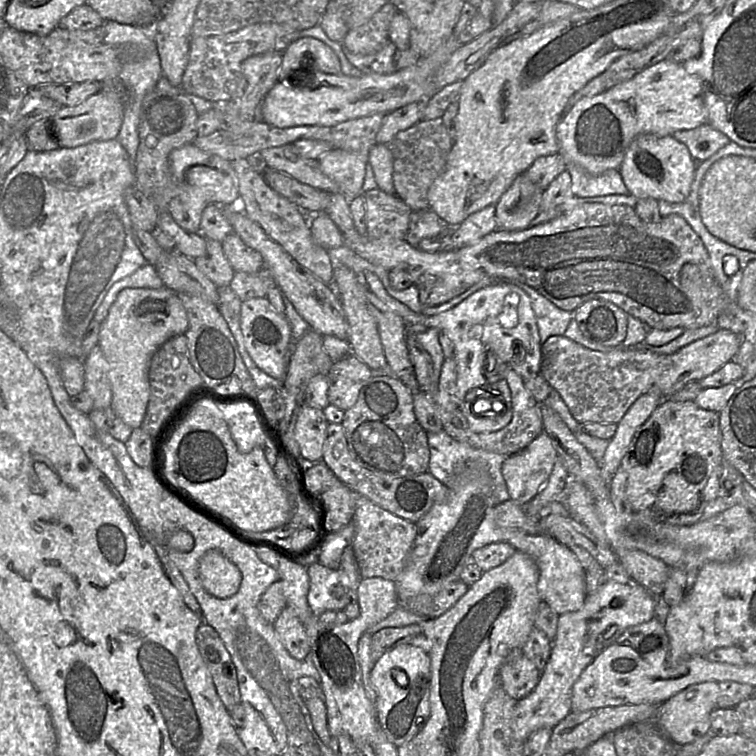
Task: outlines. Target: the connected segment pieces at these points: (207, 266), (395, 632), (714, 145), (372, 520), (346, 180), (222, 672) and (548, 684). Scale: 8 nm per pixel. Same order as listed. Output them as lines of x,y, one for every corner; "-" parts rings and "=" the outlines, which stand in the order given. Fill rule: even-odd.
207,240
206,248
204,256
194,259
195,265
217,287
230,286
235,271
225,257
221,242
=
420,624
381,629
371,636
371,657
375,662
385,652
401,644
410,644
417,635
422,634
=
708,123
690,130
679,130
672,135
675,140
685,144
697,162
710,158
731,142
729,137
=
363,496
355,499
351,522
355,535
351,547
362,579
380,577
396,581
402,572
416,537
416,525
382,509
=
332,149
318,158
321,171
333,180
346,200
362,193
368,155
=
204,622
196,631
196,643
220,700
231,710
240,703
240,693
236,669
227,649
218,633
=
606,580
594,593
588,595
582,608
559,615
556,636
552,640
551,654
538,684
526,697
516,701
511,718
514,737
518,741
525,742
533,732
541,728
553,729
571,711
573,685
587,665
627,628
648,622
653,616
654,598
648,589
632,581
620,584
611,580

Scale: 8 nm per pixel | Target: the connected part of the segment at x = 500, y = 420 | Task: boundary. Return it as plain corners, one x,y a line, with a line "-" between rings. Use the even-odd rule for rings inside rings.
364,272
362,281
367,288
385,302
406,323
424,324
427,328
436,327
445,332
454,346
453,358
456,363
457,406
466,418
469,428
475,433
497,432
506,427
512,418
511,390
506,381
508,371
514,371
524,381
540,374
542,352
536,325
536,317
527,294
511,284
497,284
484,287
454,308
439,315
427,317
415,313
408,306
389,295
377,275
-
501,391
505,411
496,416
488,412
480,417
481,406
491,406
490,399

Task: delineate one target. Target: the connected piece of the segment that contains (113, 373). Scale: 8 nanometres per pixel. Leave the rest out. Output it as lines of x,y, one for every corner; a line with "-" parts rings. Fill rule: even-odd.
125,288
112,304
101,325
99,346
108,363
111,409
130,428
141,427
149,401
149,363
154,353
169,339
185,334
189,320
177,292
159,289

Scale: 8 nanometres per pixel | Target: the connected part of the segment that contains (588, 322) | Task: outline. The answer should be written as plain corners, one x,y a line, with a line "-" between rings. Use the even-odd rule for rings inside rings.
591,299
574,310
574,320
588,339
607,347
620,347
627,332
627,316
603,299

